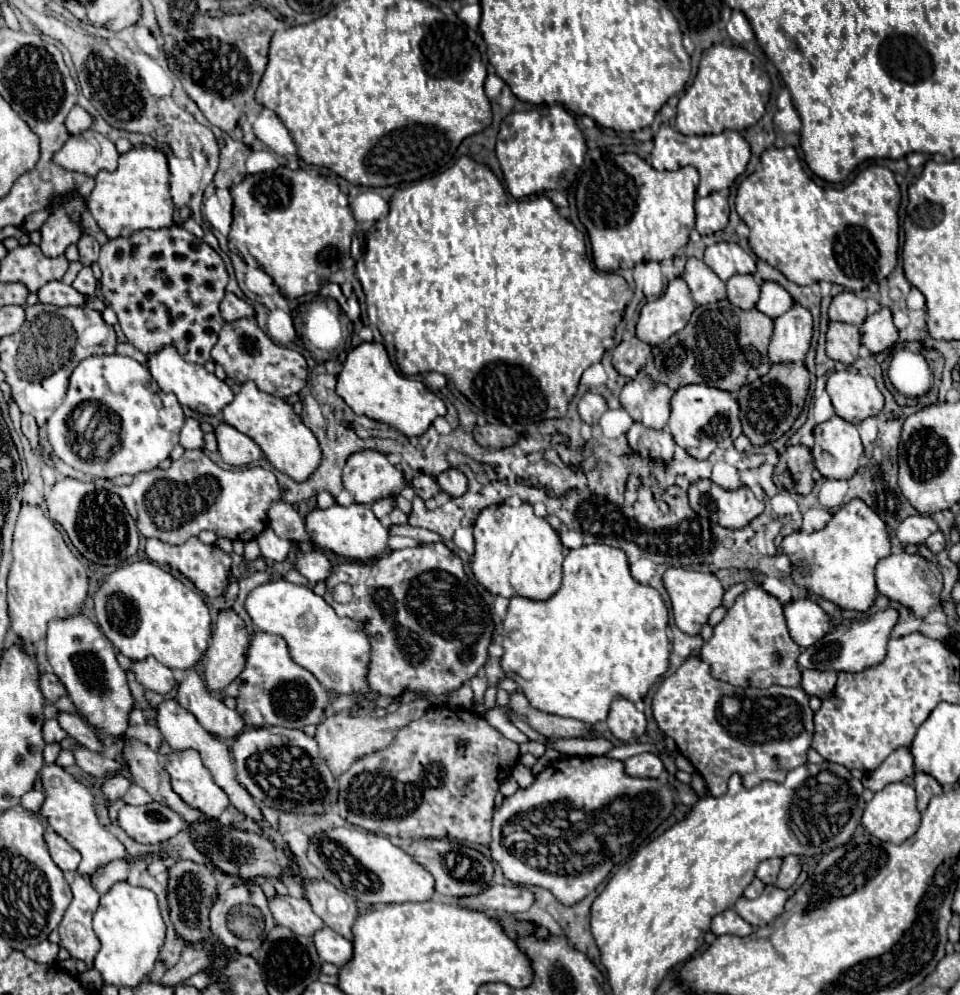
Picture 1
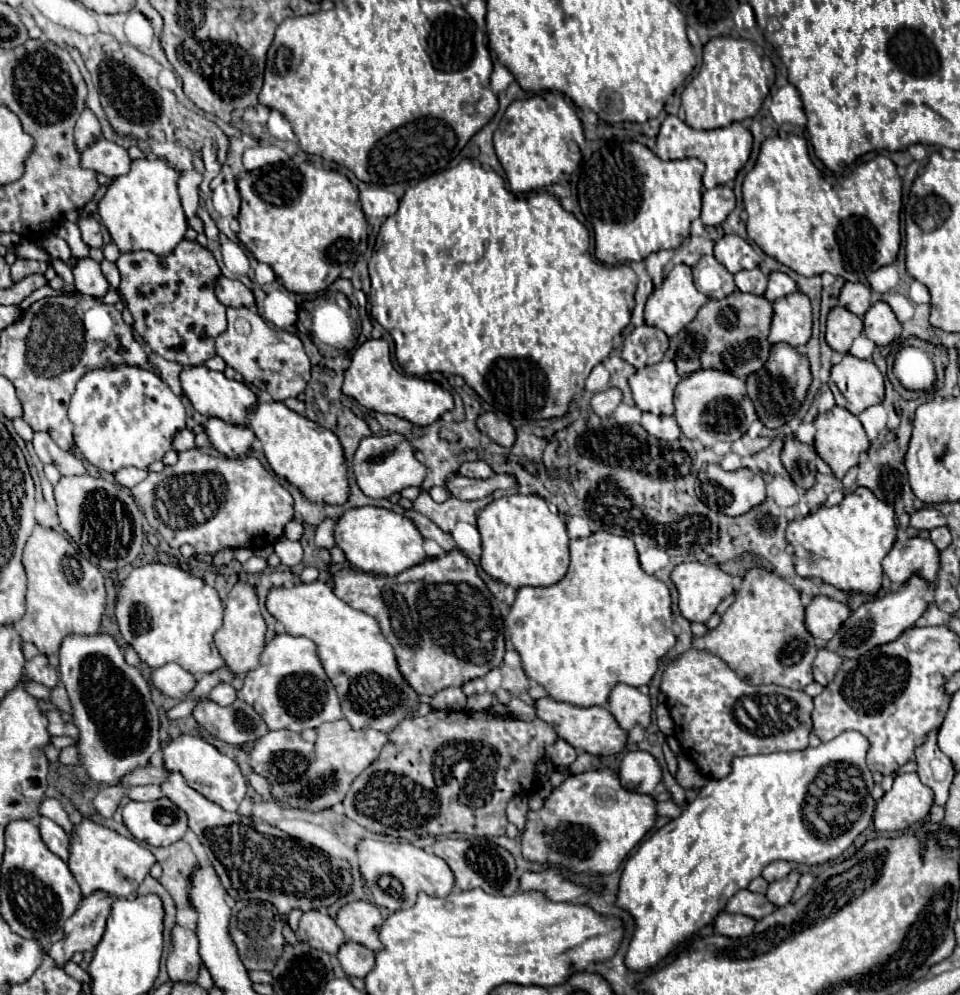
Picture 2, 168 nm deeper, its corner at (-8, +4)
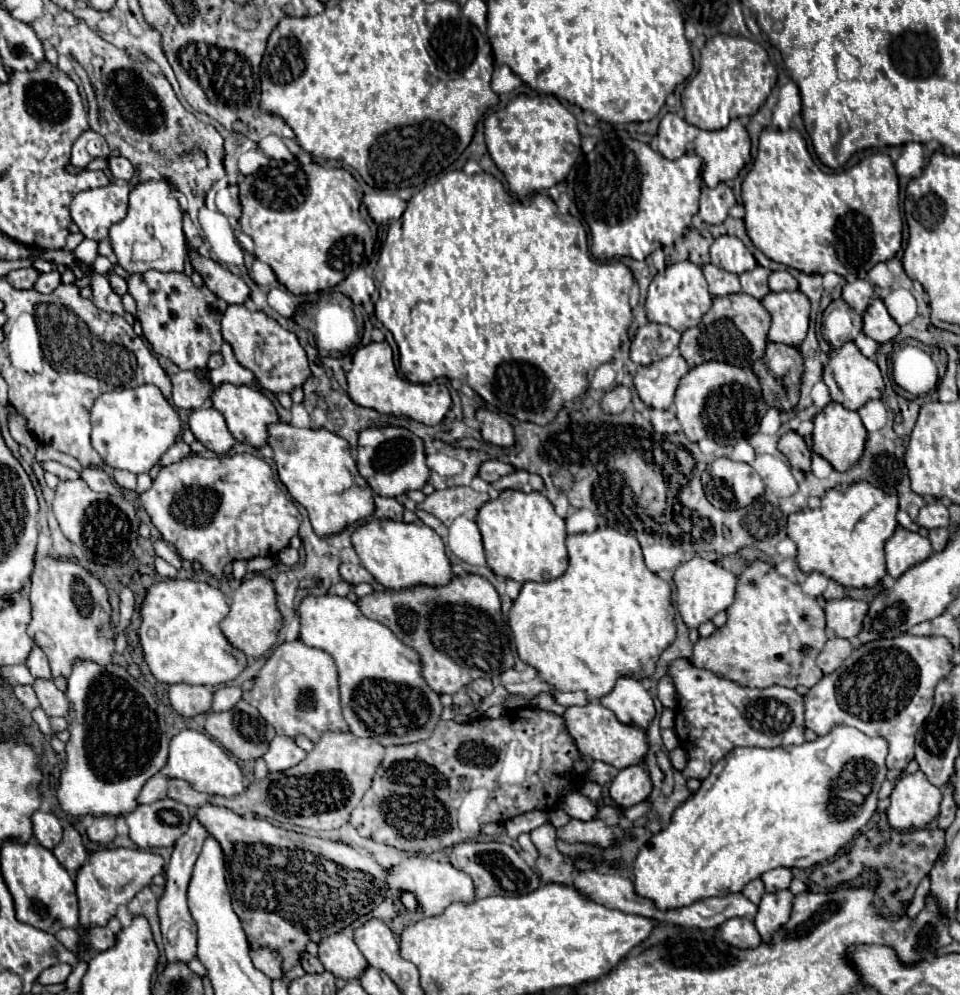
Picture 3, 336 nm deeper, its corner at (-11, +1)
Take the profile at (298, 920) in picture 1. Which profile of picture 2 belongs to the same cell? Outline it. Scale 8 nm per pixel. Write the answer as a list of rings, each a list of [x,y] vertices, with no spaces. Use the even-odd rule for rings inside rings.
[[[308,911],[302,915],[296,937],[318,951],[328,951],[332,957],[336,957],[340,947],[346,943],[346,935],[336,921],[320,911]]]

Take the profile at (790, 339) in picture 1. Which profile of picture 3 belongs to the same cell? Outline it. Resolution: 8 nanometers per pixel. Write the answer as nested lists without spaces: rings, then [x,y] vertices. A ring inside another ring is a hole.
[[[799,290],[795,292],[769,292],[761,304],[771,314],[769,340],[799,348],[809,328],[809,302]]]

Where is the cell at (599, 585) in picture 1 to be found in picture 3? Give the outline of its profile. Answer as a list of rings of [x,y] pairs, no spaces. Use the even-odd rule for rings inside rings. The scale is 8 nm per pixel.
[[[597,528],[591,534],[567,536],[567,552],[569,566],[561,578],[523,584],[519,598],[509,610],[509,626],[519,658],[533,666],[547,684],[557,692],[581,690],[589,700],[599,700],[613,690],[621,676],[635,680],[653,676],[661,652],[675,640],[675,622],[669,614],[671,588],[665,580],[647,570],[641,546],[631,534]]]

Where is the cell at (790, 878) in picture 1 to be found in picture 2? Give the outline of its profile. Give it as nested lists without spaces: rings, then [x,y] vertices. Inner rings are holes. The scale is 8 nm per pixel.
[[[792,871],[788,877],[776,881],[776,883],[770,883],[768,885],[768,891],[766,891],[766,899],[776,907],[786,907],[792,899],[792,893],[796,889],[796,883],[800,879],[800,873],[798,871]]]

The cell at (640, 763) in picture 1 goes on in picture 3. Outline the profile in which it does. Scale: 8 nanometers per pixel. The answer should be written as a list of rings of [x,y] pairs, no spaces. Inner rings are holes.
[[[633,764],[623,768],[615,776],[615,780],[611,782],[609,794],[617,806],[629,808],[637,802],[647,800],[651,790],[653,790],[653,782],[647,768],[643,764]]]

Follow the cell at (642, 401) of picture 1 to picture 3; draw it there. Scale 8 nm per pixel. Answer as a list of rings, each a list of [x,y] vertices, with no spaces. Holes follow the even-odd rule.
[[[673,350],[667,358],[641,366],[635,374],[635,390],[645,406],[657,410],[669,410],[679,380],[687,374],[689,366],[683,356]]]

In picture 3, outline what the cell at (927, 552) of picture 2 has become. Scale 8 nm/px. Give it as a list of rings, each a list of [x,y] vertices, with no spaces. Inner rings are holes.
[[[897,528],[897,532],[885,544],[887,572],[893,578],[899,578],[911,566],[927,560],[933,554],[931,542],[915,532]]]

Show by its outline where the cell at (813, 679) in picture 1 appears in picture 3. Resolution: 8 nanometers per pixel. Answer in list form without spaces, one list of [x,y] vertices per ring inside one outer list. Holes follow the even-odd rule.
[[[831,638],[823,652],[817,656],[817,666],[823,670],[823,674],[831,674],[835,672],[843,662],[845,658],[853,652],[853,646],[849,640],[843,640],[843,638]]]

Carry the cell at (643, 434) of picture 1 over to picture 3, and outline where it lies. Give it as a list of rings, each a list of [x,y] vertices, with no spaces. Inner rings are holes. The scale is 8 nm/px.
[[[651,410],[651,424],[659,434],[675,434],[675,432],[679,432],[679,422],[677,422],[673,410],[665,410],[665,412]]]

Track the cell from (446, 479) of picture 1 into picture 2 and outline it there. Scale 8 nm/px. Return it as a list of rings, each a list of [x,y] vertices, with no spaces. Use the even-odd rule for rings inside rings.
[[[470,461],[470,463],[462,463],[458,469],[460,475],[464,477],[474,477],[474,479],[484,479],[484,477],[492,477],[494,471],[486,461]]]

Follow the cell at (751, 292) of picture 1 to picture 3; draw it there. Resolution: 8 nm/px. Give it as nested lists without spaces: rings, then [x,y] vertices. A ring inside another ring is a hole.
[[[757,266],[755,270],[743,272],[741,276],[741,290],[745,294],[751,294],[757,300],[763,300],[769,294],[769,286],[767,286],[767,278],[769,278],[769,270],[763,266]]]

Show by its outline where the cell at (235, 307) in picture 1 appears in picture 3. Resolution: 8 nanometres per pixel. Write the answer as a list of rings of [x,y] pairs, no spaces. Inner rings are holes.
[[[197,250],[191,252],[191,264],[197,272],[201,272],[205,286],[223,298],[227,304],[243,304],[249,298],[249,286],[243,282],[243,278],[231,274],[221,264],[213,262],[209,256],[197,254]]]

